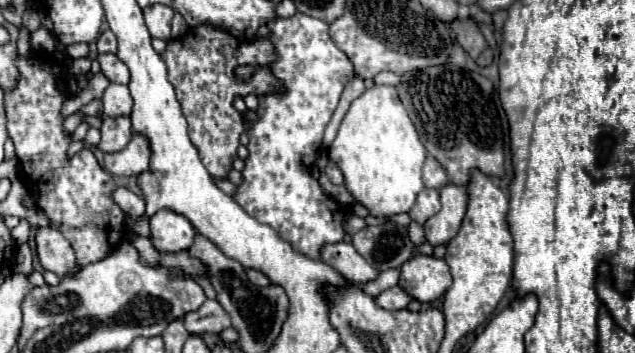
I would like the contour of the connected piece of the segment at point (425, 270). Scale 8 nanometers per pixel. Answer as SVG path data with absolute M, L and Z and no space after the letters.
M415 254L411 256L411 262L405 262L401 266L399 286L421 304L433 302L441 298L451 286L449 266L445 260Z

